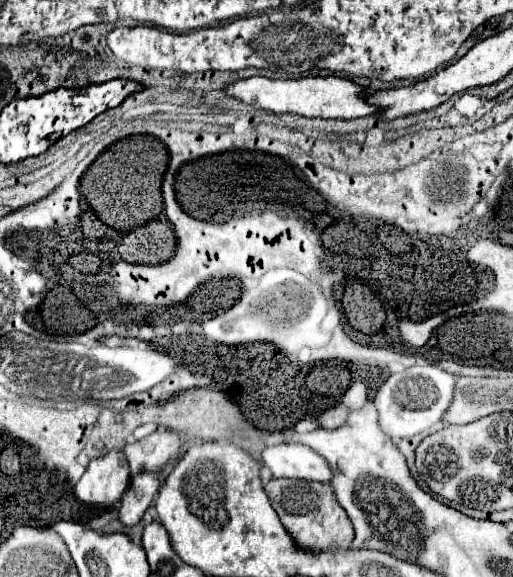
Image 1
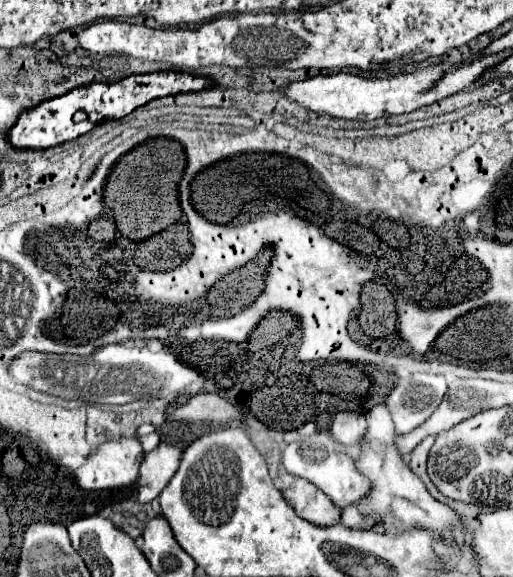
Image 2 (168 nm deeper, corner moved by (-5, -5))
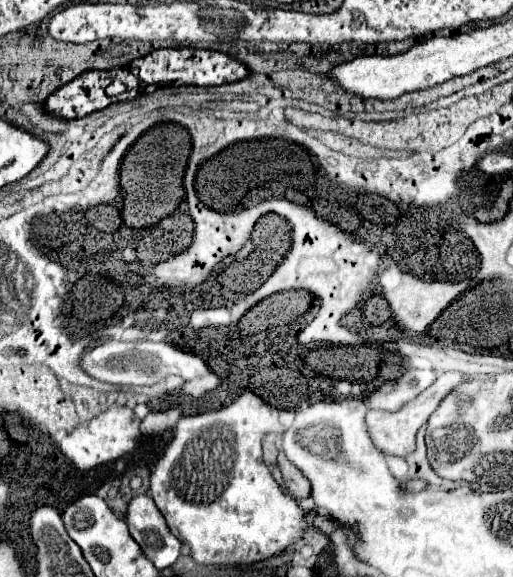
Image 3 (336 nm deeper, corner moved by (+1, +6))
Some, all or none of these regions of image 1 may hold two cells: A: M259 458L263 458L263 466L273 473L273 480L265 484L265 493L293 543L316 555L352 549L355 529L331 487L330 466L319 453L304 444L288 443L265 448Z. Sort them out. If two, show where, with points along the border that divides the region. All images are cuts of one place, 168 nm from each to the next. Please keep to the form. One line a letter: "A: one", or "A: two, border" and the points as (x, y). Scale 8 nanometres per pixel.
A: two, border (273, 478), (300, 478), (327, 481), (329, 483)

